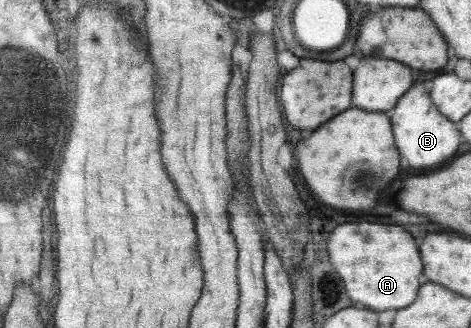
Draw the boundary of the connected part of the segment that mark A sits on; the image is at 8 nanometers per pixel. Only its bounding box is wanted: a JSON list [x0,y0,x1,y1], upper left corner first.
[327,222,423,312]

